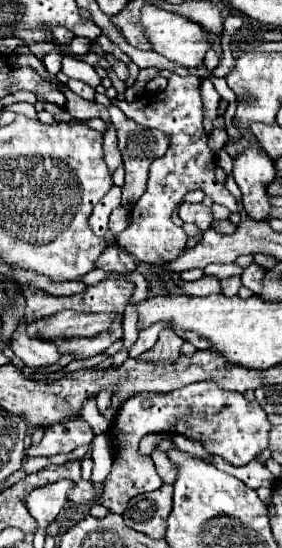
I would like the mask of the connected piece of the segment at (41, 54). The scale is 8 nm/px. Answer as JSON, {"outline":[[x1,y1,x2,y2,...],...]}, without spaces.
{"outline":[[30,42,22,45,28,46,30,51,41,61,44,59,45,55,55,47,53,43,45,42]]}

